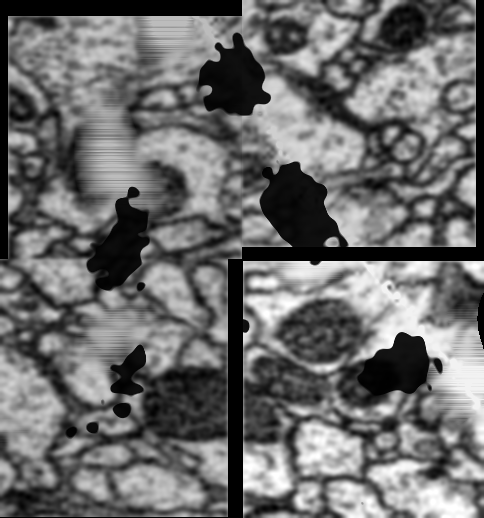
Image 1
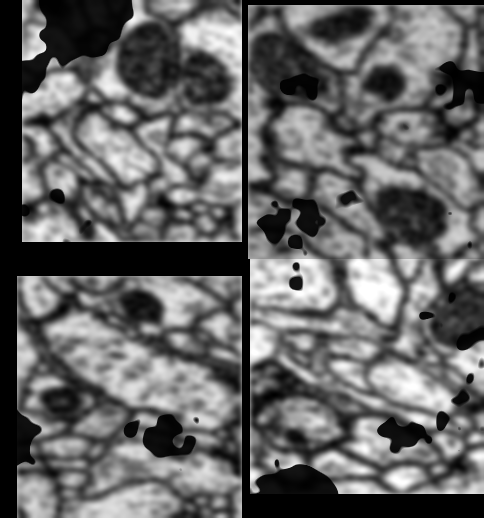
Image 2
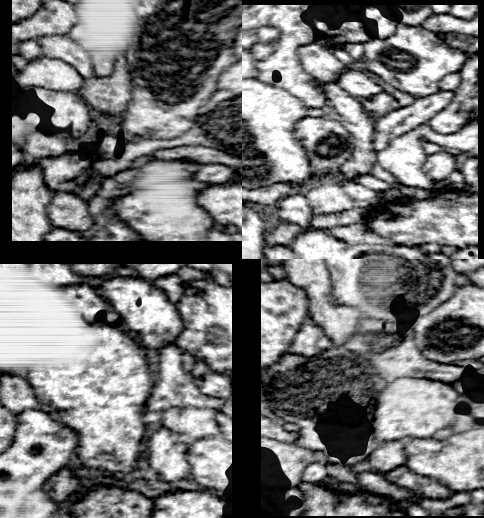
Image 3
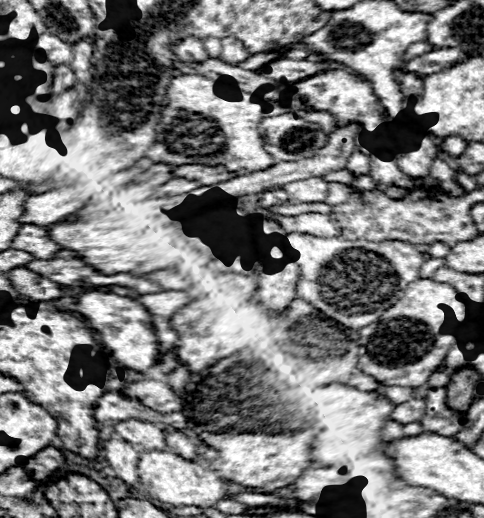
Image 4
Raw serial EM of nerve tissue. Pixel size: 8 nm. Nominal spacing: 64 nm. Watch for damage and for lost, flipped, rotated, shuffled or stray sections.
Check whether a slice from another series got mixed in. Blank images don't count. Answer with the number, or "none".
none

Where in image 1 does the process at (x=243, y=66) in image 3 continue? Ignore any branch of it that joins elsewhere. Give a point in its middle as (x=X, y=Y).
(x=164, y=99)

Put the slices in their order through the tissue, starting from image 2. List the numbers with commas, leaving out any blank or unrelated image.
2, 1, 4, 3

